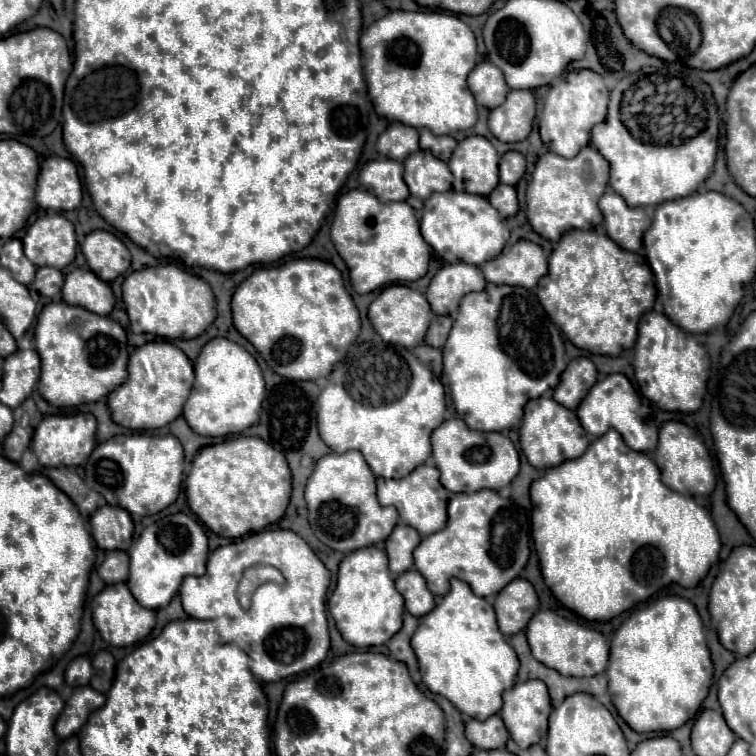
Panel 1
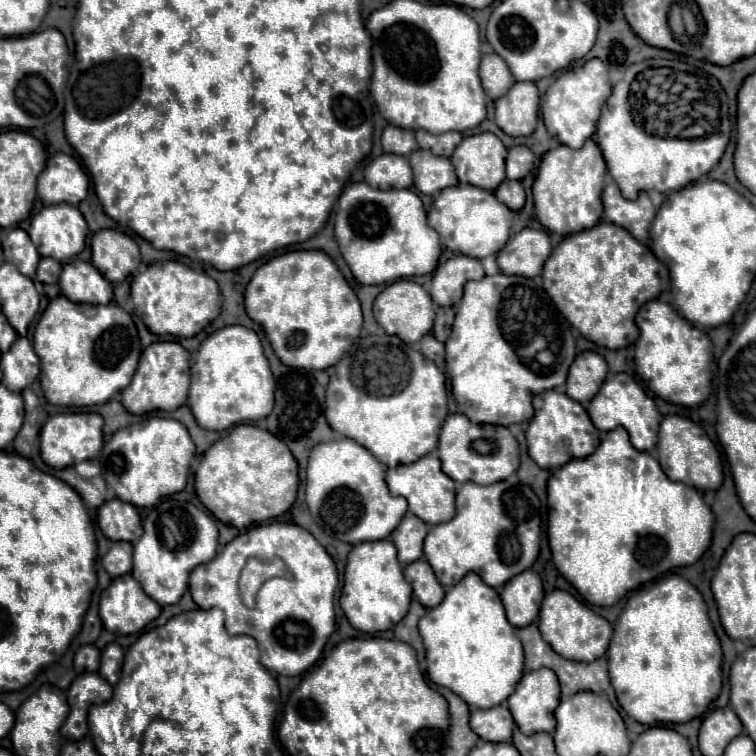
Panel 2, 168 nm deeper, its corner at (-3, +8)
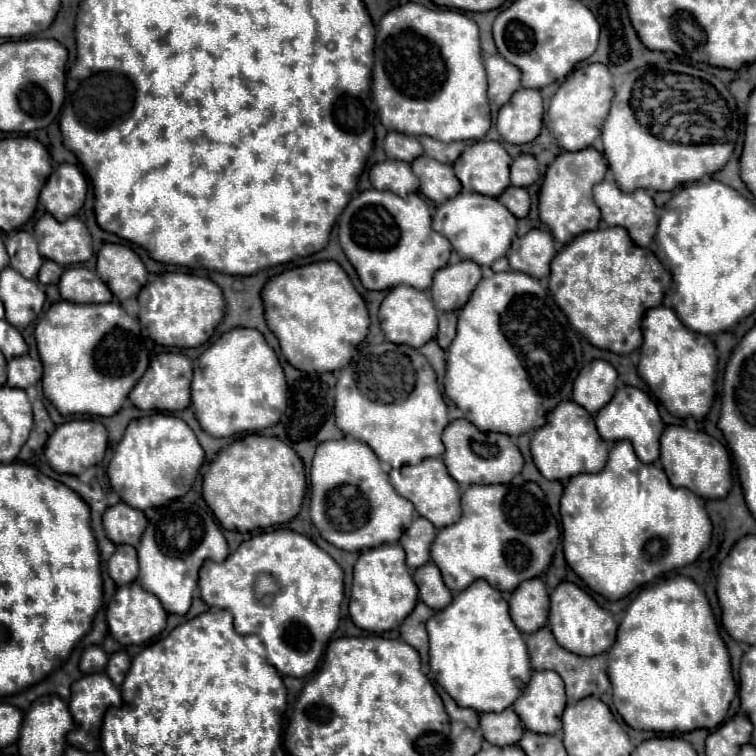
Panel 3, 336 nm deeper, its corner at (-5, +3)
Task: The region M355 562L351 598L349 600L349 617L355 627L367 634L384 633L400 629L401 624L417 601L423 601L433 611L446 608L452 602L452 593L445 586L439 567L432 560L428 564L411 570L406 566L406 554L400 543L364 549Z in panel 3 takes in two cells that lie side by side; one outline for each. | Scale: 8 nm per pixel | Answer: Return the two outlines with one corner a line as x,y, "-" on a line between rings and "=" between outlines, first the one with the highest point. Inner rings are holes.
400,543
364,549
355,562
349,617
355,627
367,634
384,633
400,629
401,624
415,609
418,588
412,577
412,570
406,566
406,554
=
432,560
412,570
412,577
418,588
418,599
433,611
446,608
452,602
453,595
443,583
441,571

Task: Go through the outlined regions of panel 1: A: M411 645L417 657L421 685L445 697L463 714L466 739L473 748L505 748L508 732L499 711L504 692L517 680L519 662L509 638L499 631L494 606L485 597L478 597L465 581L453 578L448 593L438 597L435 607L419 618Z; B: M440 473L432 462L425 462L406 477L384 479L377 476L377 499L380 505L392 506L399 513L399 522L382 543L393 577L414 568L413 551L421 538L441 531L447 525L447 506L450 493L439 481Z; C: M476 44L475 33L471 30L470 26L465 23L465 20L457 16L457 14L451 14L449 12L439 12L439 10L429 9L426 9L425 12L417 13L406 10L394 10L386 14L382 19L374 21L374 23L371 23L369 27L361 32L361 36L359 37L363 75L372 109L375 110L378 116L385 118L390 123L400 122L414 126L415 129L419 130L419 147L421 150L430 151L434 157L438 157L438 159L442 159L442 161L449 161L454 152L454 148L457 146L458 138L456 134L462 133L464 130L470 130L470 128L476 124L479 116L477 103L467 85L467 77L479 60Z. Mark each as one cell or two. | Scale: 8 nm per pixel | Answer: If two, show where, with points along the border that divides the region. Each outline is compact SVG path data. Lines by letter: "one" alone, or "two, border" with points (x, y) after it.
A: two, border (498, 714), (493, 714), (483, 720), (471, 717), (466, 719)
B: two, border (399, 522), (401, 521), (412, 526), (421, 537)
C: two, border (419, 130), (422, 127), (426, 127), (438, 134), (455, 135)

